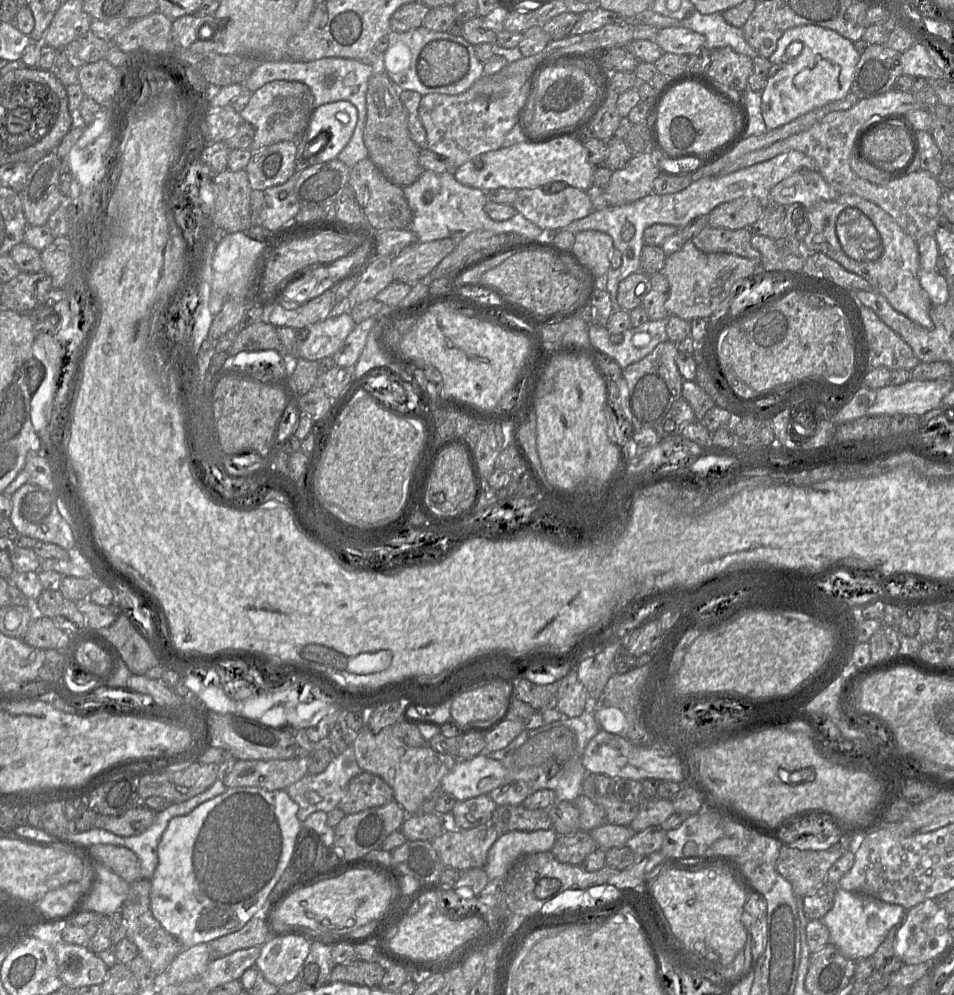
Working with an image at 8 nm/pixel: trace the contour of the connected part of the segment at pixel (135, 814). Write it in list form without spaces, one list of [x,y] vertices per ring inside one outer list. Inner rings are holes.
[[[135,806],[120,816],[98,814],[96,827],[118,836],[139,835],[154,823],[156,813],[146,806]]]

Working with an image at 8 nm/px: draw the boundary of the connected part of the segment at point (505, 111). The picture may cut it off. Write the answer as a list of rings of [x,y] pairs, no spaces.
[[[485,75],[467,91],[459,95],[431,93],[422,96],[419,116],[427,134],[429,150],[445,157],[449,161],[449,171],[453,172],[475,156],[502,147],[507,133],[515,125],[515,114],[521,89],[526,75],[512,77],[486,77]]]

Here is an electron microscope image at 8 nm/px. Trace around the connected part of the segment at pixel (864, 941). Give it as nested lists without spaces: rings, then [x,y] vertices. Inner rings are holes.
[[[838,887],[835,896],[834,896],[834,904],[831,910],[822,918],[822,919],[812,919],[812,920],[821,920],[828,928],[830,933],[830,942],[833,943],[838,950],[848,959],[851,959],[853,961],[862,959],[862,958],[871,958],[873,954],[876,952],[879,945],[884,941],[884,939],[887,936],[888,931],[893,928],[894,926],[897,926],[901,923],[903,920],[904,915],[906,914],[906,910],[904,907],[898,904],[888,903],[882,900],[879,900],[877,898],[864,895],[864,894],[857,894],[853,892],[846,891],[840,887]]]

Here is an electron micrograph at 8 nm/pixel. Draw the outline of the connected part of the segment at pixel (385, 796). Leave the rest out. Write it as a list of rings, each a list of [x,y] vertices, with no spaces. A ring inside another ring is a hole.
[[[362,771],[351,779],[347,792],[337,807],[347,815],[382,806],[393,800],[393,790],[385,780]]]

